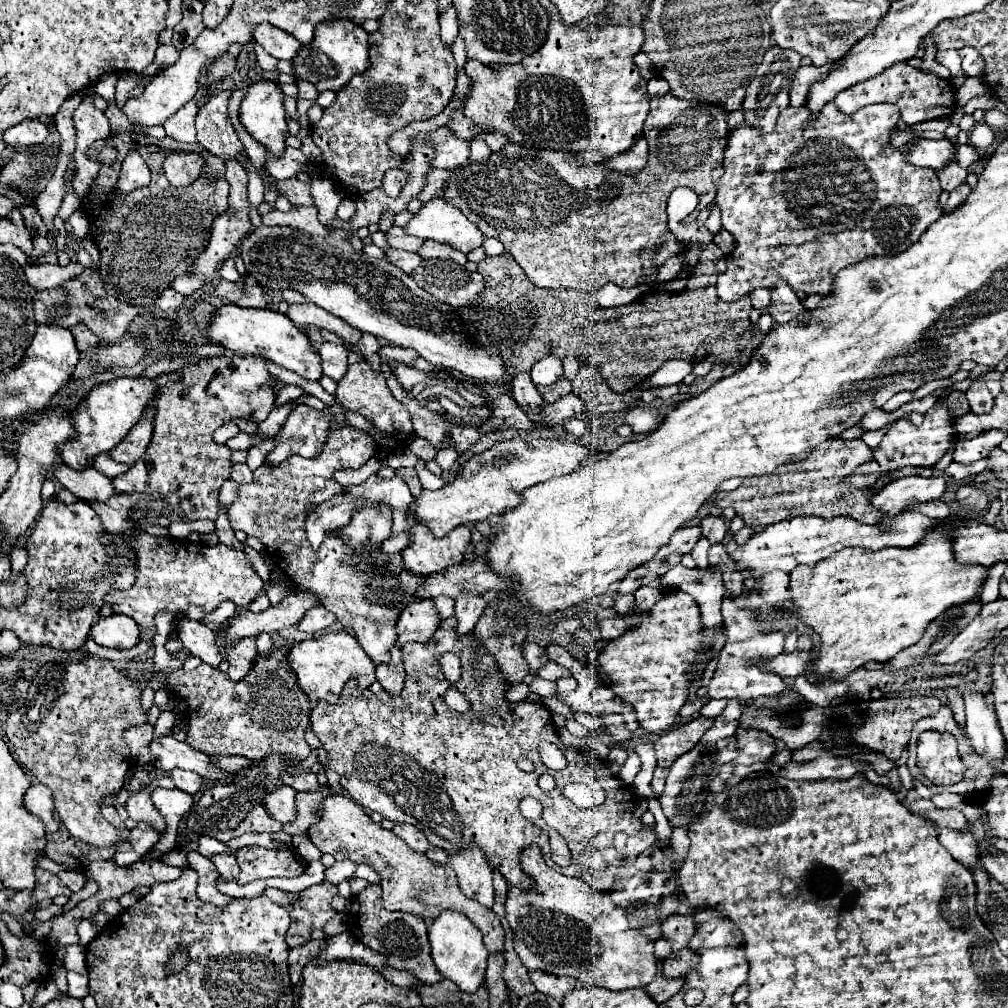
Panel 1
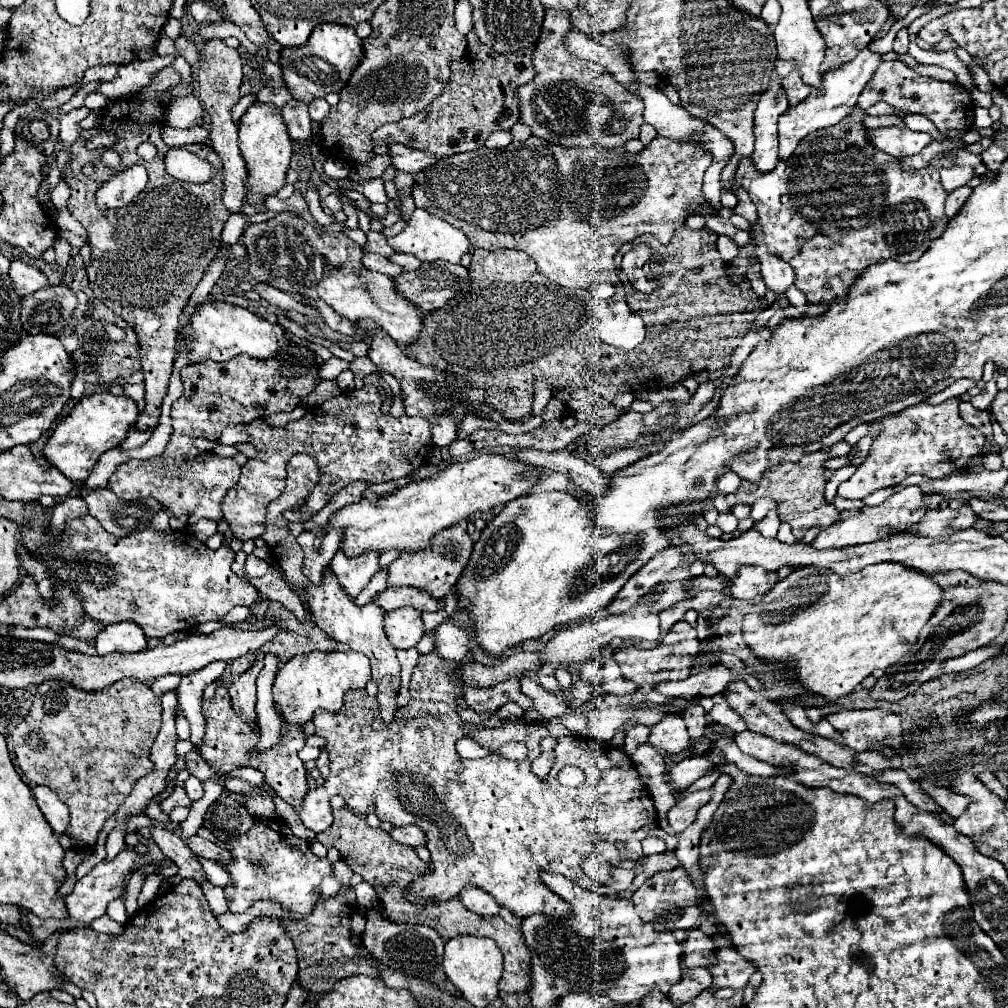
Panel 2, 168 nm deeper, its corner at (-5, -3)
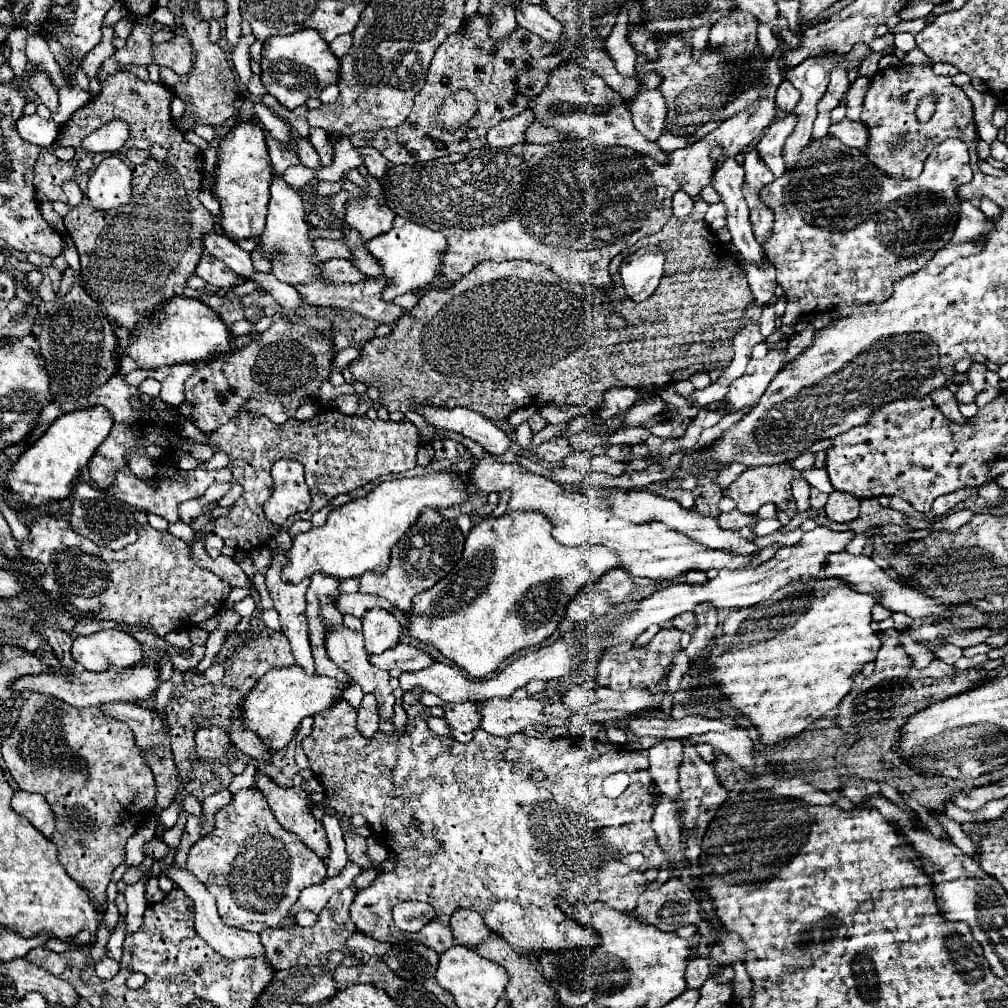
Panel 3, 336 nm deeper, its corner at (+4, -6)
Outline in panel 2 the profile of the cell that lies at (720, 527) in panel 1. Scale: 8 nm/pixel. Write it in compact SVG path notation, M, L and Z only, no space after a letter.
M727 512L727 514L719 514L719 518L717 518L717 526L719 526L725 534L731 534L731 532L737 530L737 518L735 518L731 512Z

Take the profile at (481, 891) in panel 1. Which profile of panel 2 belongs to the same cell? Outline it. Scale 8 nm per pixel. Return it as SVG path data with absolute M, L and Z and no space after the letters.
M473 884L465 886L459 896L461 896L461 902L465 904L465 908L469 908L471 912L477 912L481 916L499 914L501 906L495 902L495 898L489 892L481 892L481 888L475 888Z

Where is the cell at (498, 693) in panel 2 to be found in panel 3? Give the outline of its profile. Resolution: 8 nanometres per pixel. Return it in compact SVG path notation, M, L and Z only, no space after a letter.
M444 703L444 721L452 729L452 739L468 743L480 721L480 715L476 715L476 703Z

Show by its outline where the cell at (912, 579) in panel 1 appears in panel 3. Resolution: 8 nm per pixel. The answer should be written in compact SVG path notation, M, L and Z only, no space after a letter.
M816 579L816 591L812 591L812 603L808 603L808 607L804 607L804 611L800 611L800 615L796 615L796 619L790 619L790 615L788 615L788 627L784 627L784 631L776 631L776 635L772 635L772 639L744 639L744 643L752 643L752 647L736 647L736 651L724 651L724 655L720 655L720 659L716 659L716 663L712 663L712 667L710 667L712 669L712 683L710 685L718 687L720 695L726 697L730 701L730 705L740 711L740 715L750 719L750 723L760 733L760 743L776 745L776 743L782 743L786 737L788 739L796 737L804 729L808 729L808 725L812 721L828 715L848 695L848 691L854 685L854 677L862 671L862 667L876 659L876 655L866 655L872 649L878 649L878 641L876 641L876 647L872 647L874 639L872 639L872 627L870 627L870 623L872 623L870 609L872 609L874 603L876 603L876 599L872 595L856 593L854 589L844 585L842 581L836 581L836 579Z

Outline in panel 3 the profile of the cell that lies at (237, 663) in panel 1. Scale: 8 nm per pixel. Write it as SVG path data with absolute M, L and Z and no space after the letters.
M240 717L232 719L228 737L232 741L232 745L242 751L246 757L258 761L258 763L272 763L270 759L270 751L260 743L260 739L256 739L256 735L252 735L252 731L248 731L244 727L244 723L240 723Z

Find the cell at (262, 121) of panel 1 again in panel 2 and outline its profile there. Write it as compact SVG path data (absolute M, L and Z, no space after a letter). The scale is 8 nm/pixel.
M253 102L239 122L239 144L245 156L245 162L249 164L247 200L261 212L263 198L269 194L277 194L277 190L285 184L285 176L289 170L291 154L293 154L293 144L291 144L285 120L281 118L281 110L275 104Z

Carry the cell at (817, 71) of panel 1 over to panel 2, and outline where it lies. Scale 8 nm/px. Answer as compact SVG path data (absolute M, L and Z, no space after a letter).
M797 70L791 72L787 78L783 78L783 86L787 90L791 106L797 106L809 94L809 86L801 80L801 74Z

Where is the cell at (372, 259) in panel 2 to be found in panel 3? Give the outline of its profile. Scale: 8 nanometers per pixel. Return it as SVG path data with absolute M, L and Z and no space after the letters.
M344 259L320 263L320 269L324 271L324 281L328 283L356 283L358 279L364 279L364 275L354 265L350 265L350 261Z

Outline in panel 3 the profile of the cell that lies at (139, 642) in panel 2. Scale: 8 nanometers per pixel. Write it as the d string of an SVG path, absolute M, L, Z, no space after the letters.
M104 629L88 637L76 637L72 657L86 671L108 671L136 665L144 653L140 643L126 631Z

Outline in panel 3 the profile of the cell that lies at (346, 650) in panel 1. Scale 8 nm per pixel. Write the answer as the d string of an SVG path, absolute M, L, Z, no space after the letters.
M296 665L268 671L268 675L260 677L260 683L256 683L256 687L252 687L252 691L240 703L242 719L246 727L252 729L270 751L278 751L290 743L292 733L298 729L304 717L330 707L332 695L336 695L336 691L340 691L336 679L304 675Z

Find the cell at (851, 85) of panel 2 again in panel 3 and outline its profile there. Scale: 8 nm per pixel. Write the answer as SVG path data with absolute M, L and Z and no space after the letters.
M784 115L782 119L778 119L776 123L772 123L764 135L758 141L758 155L760 159L768 165L768 169L774 173L774 177L780 177L786 167L784 167L784 159L782 159L782 147L788 139L788 135L792 133L794 127L794 117L792 115Z

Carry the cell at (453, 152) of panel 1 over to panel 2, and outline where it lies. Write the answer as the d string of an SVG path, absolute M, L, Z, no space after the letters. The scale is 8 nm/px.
M393 144L389 154L391 154L393 166L397 170L411 172L411 174L417 174L417 172L421 172L421 170L425 170L425 168L429 168L437 162L437 156L421 152L417 148L411 148L411 146L405 146L405 144Z

